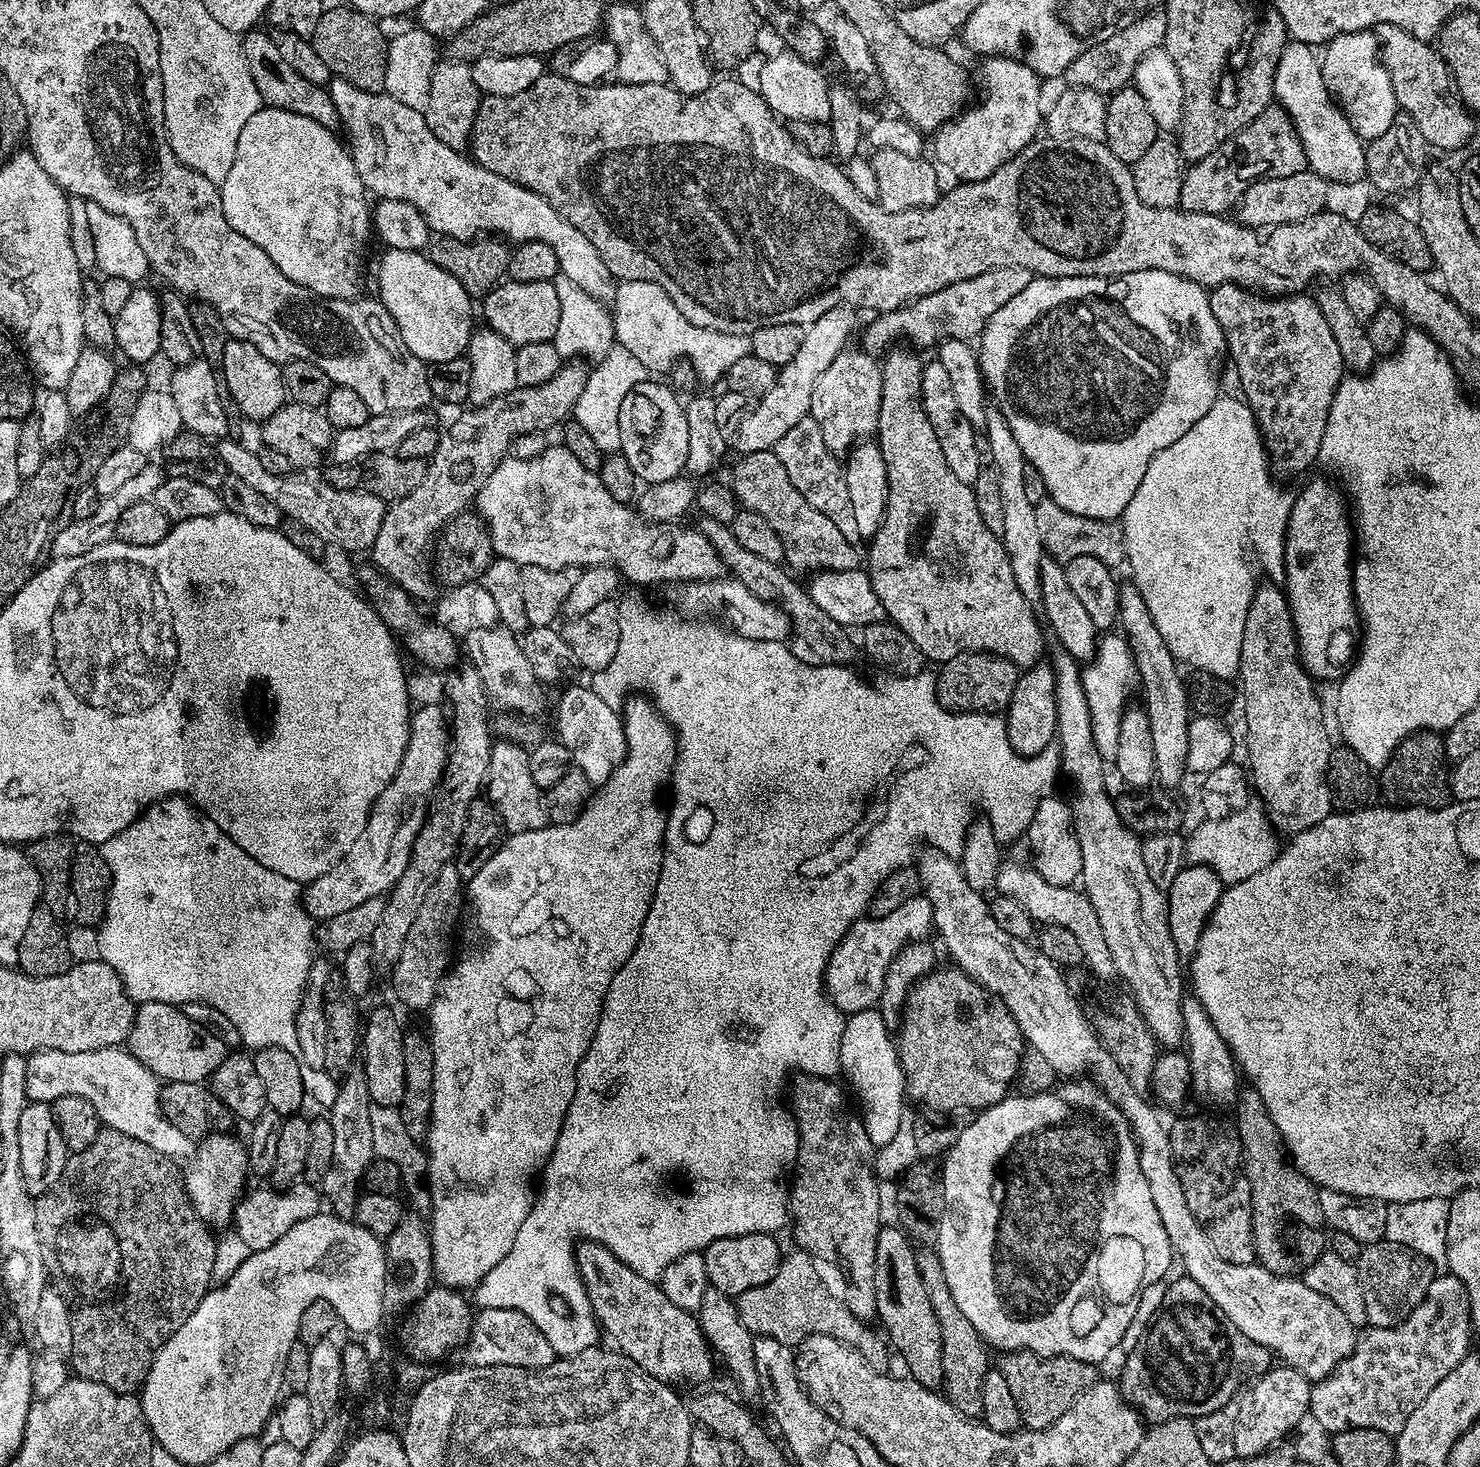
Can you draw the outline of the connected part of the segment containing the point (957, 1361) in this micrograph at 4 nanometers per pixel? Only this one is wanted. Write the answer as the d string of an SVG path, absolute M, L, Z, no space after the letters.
M917 1251L916 1262L918 1274L922 1274L922 1282L926 1282L926 1294L930 1294L930 1304L934 1306L934 1314L938 1314L938 1326L942 1330L943 1395L962 1415L983 1417L982 1388L986 1374L990 1370L989 1349L978 1330L974 1330L970 1318L966 1318L966 1314L958 1310L958 1302L954 1302L954 1294L950 1294L950 1286L946 1286L946 1274L942 1274L942 1262L936 1251Z

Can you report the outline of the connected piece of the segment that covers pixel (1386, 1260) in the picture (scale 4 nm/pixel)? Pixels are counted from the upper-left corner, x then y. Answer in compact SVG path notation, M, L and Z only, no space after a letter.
M1377 1240L1375 1244L1363 1245L1358 1261L1362 1294L1366 1294L1368 1324L1374 1328L1389 1328L1407 1318L1422 1302L1434 1271L1425 1257L1401 1244L1389 1240Z

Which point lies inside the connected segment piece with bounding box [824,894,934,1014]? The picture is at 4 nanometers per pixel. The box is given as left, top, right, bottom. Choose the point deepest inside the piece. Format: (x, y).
(854, 978)

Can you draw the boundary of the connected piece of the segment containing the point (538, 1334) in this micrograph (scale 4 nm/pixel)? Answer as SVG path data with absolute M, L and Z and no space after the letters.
M480 1308L475 1313L468 1329L463 1348L463 1363L474 1368L482 1366L545 1368L558 1358L554 1346L550 1346L550 1342L546 1342L542 1330L538 1330L538 1326L534 1326L534 1322L530 1322L530 1318L526 1318L526 1314L505 1308Z

